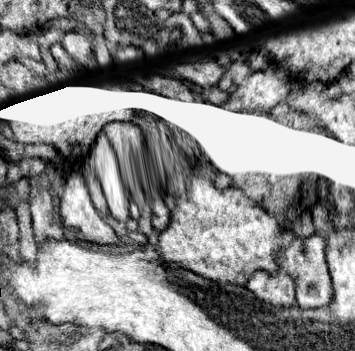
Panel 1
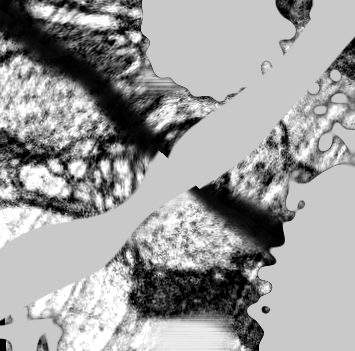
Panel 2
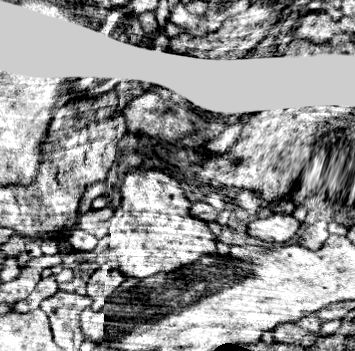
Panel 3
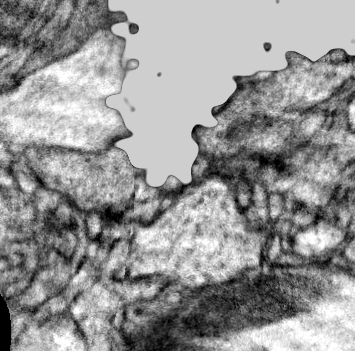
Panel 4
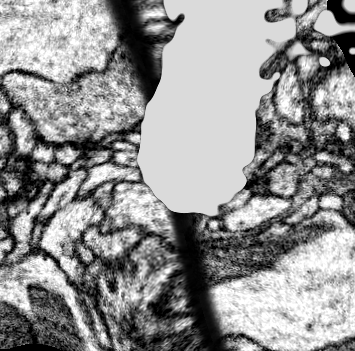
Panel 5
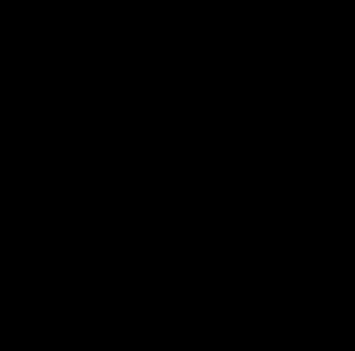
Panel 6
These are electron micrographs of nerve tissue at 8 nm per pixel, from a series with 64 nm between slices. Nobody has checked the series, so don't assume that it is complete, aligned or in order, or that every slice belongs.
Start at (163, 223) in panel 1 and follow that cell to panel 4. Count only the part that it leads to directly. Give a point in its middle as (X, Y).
(257, 217)

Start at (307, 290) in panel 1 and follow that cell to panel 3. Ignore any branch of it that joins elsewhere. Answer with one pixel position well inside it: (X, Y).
(64, 309)

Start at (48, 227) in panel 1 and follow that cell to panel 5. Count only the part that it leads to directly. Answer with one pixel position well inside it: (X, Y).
(310, 207)

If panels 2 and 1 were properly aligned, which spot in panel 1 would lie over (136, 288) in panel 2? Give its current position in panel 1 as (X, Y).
(147, 265)

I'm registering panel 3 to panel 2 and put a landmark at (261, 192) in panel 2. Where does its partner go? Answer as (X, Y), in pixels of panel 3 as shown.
(49, 209)

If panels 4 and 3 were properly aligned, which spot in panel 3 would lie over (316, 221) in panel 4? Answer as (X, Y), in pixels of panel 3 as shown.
(273, 209)

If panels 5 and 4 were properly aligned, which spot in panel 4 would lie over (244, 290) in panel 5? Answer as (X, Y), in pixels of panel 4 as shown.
(311, 324)

